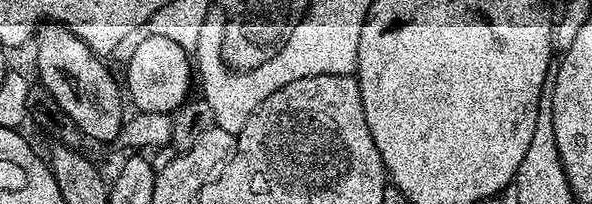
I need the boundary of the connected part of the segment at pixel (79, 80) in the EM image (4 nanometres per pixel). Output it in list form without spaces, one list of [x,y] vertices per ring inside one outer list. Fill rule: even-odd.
[[[44,22],[33,40],[34,47],[35,63],[39,66],[38,82],[42,87],[57,97],[57,105],[61,105],[61,109],[65,109],[69,117],[77,121],[88,140],[114,144],[118,140],[119,130],[125,126],[125,95],[121,85],[111,76],[110,66],[62,23]]]

